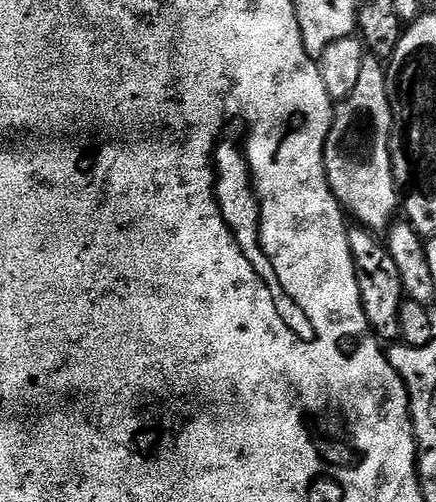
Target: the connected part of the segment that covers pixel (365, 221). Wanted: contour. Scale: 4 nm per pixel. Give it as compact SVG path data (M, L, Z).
M374 57L364 58L353 91L334 106L323 160L327 180L340 207L352 220L355 218L358 226L376 233L386 232L396 222L395 214L401 211L401 192L394 181L392 161L395 121L397 115L384 64Z

